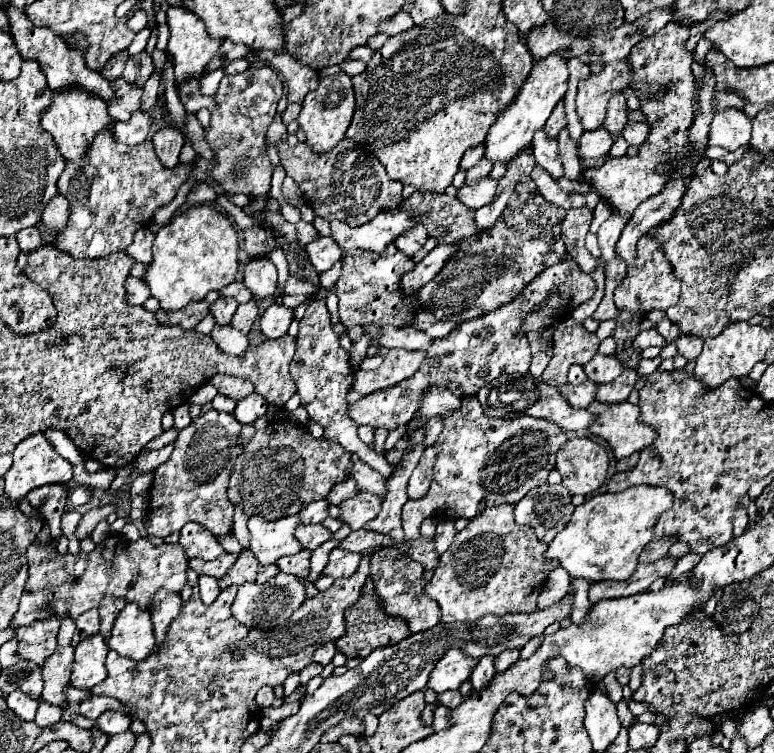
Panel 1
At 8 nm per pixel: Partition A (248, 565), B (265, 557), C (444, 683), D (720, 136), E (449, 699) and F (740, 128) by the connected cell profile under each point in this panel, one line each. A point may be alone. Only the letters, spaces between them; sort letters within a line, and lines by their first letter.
A
B
C
D F
E

